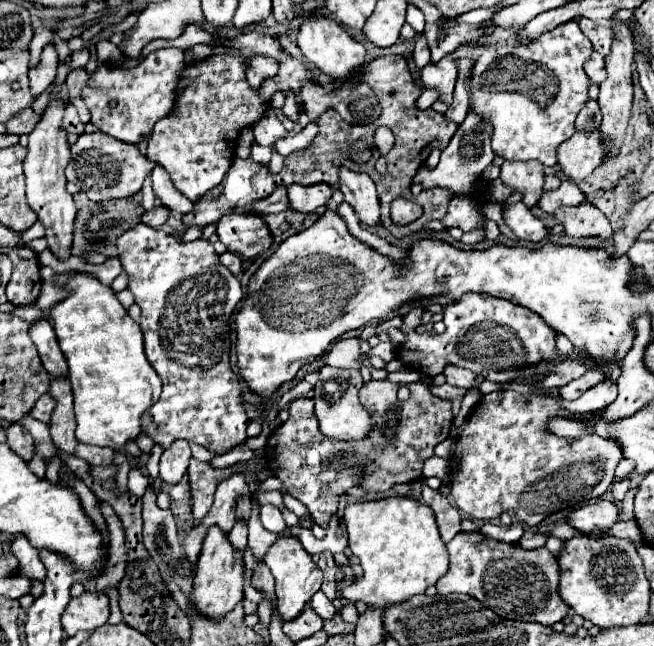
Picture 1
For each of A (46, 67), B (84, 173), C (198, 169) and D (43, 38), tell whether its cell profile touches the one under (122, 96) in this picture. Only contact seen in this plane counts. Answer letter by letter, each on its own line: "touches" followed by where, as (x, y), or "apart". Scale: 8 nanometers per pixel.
A: apart
B: touches (117, 138)
C: touches (177, 80)
D: apart

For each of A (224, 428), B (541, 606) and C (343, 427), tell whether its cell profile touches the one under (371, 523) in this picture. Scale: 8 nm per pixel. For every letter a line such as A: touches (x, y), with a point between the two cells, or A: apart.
A: apart
B: touches (448, 564)
C: apart

